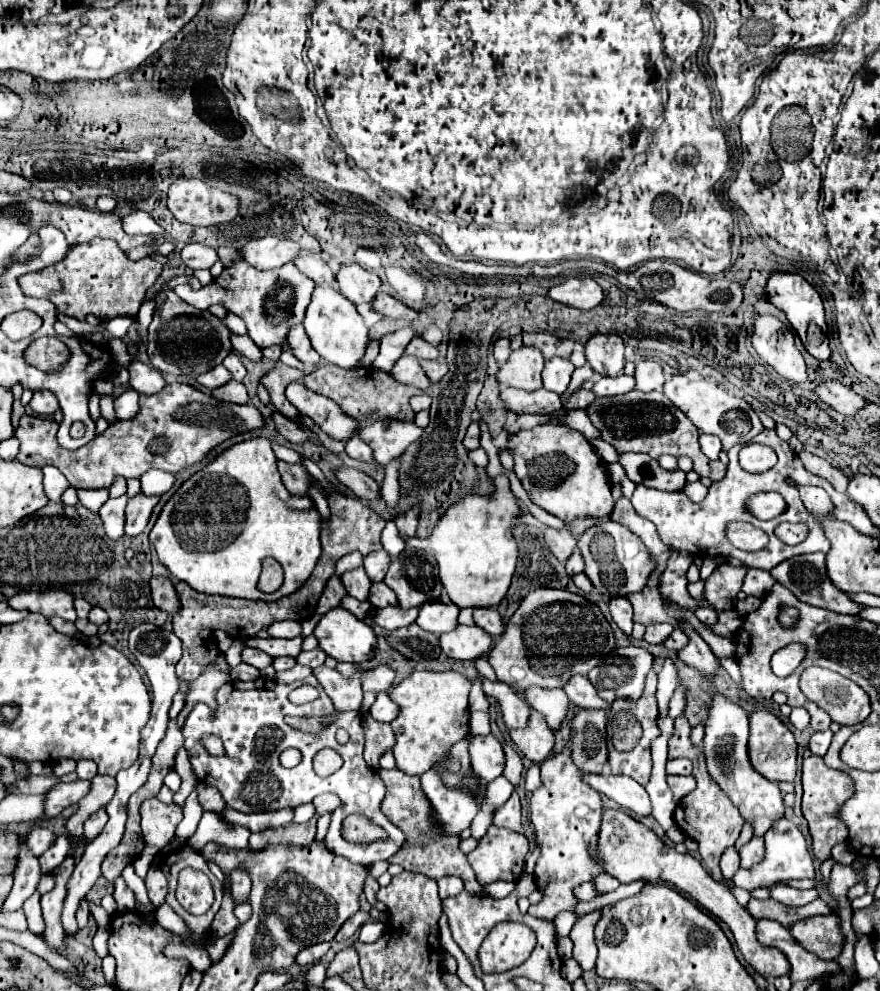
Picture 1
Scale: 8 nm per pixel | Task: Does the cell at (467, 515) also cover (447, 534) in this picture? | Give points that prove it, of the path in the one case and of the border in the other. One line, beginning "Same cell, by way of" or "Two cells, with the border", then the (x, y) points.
Same cell, by way of (457, 525)

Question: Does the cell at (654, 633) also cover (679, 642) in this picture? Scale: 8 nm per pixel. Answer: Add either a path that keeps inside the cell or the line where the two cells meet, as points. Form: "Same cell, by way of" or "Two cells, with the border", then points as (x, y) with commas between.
Two cells, with the border (662, 646), (663, 641), (666, 639), (666, 636), (669, 636), (670, 632), (673, 632), (674, 629)

